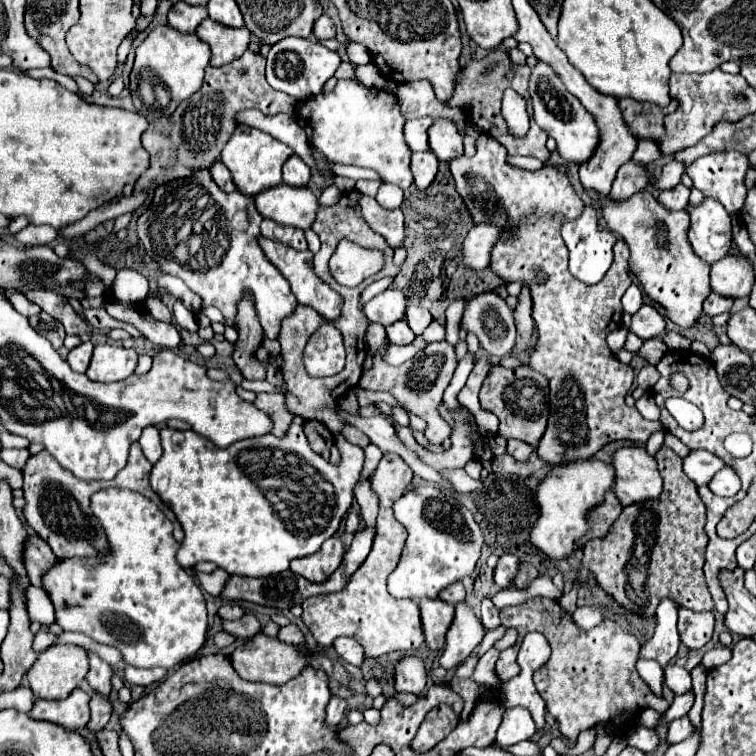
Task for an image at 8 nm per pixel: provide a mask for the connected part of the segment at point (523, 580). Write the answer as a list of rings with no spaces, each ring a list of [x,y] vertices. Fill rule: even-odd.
[[[522,563],[520,573],[518,573],[516,581],[514,581],[514,587],[520,587],[520,589],[528,587],[528,583],[530,583],[536,575],[538,575],[538,571],[536,571],[536,567],[534,567],[534,565],[530,565],[530,563]]]

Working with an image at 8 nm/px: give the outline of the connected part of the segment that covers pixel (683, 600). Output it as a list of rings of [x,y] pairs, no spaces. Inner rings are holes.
[[[662,445],[662,449],[656,453],[656,461],[658,461],[658,471],[664,479],[664,491],[660,495],[660,501],[644,501],[644,503],[624,507],[624,511],[620,513],[620,517],[616,519],[616,523],[612,525],[610,533],[604,539],[596,537],[596,539],[590,539],[584,545],[582,567],[588,569],[594,575],[596,583],[616,603],[620,603],[624,609],[628,609],[630,613],[634,613],[642,619],[652,619],[654,613],[656,613],[656,607],[666,597],[672,599],[676,605],[686,607],[690,611],[712,611],[714,601],[712,601],[712,595],[708,591],[704,571],[702,571],[704,549],[706,549],[706,543],[708,543],[708,537],[704,533],[704,523],[706,523],[704,503],[698,497],[696,485],[682,471],[682,459],[672,449]],[[632,553],[634,553],[634,591],[632,591],[634,595],[628,595],[628,591],[626,591],[626,585],[628,585],[626,565],[628,565]]]

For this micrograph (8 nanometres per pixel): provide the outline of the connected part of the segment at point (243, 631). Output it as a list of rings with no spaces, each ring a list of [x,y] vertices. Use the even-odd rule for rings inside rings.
[[[244,615],[236,621],[222,621],[222,627],[234,637],[254,637],[260,633],[260,621],[254,615]]]

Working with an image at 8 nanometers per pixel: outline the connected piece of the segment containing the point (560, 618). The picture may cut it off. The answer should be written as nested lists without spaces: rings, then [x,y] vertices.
[[[544,597],[500,609],[500,621],[504,627],[518,629],[520,635],[516,645],[504,649],[496,661],[496,671],[502,681],[520,673],[516,655],[528,631],[540,631],[548,639],[552,655],[540,669],[534,671],[534,683],[540,697],[546,701],[548,713],[556,717],[560,731],[568,741],[576,741],[580,729],[590,729],[600,721],[610,723],[622,709],[640,711],[644,707],[652,707],[660,713],[668,709],[668,703],[658,699],[636,673],[634,663],[638,659],[638,639],[622,625],[606,619],[590,631],[576,631],[572,617],[560,609],[558,601]]]

